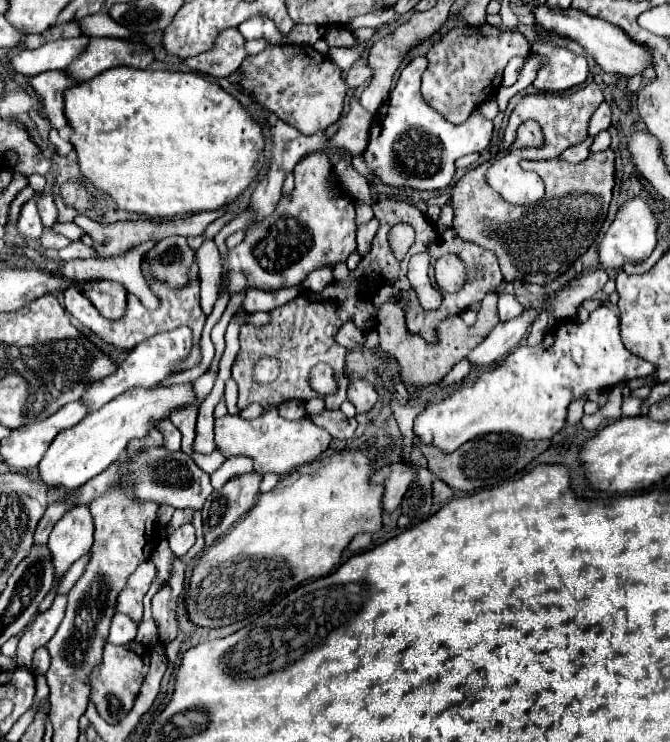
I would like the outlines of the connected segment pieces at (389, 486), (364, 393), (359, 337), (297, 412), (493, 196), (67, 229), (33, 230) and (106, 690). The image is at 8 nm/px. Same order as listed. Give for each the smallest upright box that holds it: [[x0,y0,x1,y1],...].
[[369,460,413,512],[347,380,379,414],[335,321,365,350],[279,400,305,420],[453,150,615,286],[51,222,87,242],[17,198,43,240],[89,640,149,724]]

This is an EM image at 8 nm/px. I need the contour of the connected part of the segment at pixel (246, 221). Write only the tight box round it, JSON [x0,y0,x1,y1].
[213,211,255,259]

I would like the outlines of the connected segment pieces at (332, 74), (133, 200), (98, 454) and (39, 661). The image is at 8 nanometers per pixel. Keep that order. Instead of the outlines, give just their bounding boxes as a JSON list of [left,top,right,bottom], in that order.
[[241,46,347,136],[65,68,263,218],[39,386,193,490],[31,646,49,676]]

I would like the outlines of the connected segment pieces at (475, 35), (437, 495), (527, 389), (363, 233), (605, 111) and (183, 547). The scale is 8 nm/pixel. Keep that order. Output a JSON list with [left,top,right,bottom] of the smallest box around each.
[[421,22,529,124],[433,478,453,504],[413,308,653,452],[357,216,379,256],[589,104,611,136],[169,524,195,558]]

